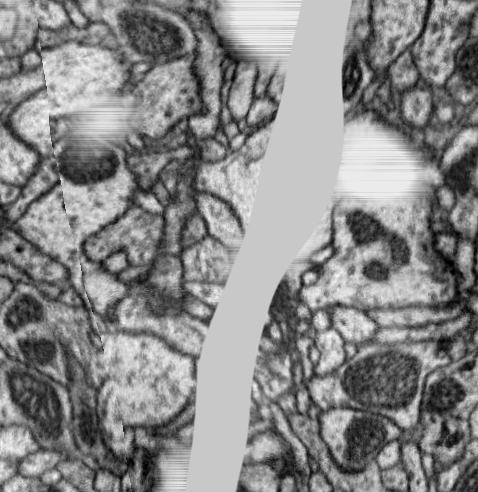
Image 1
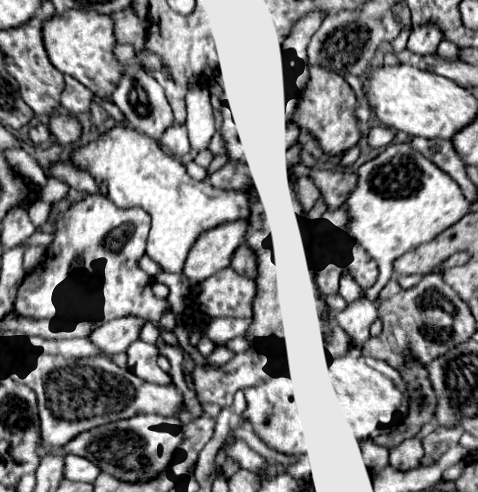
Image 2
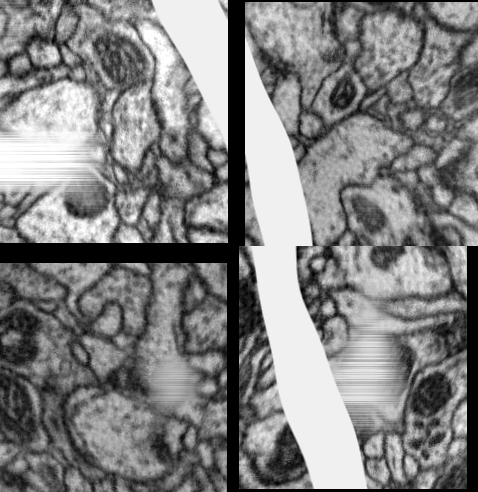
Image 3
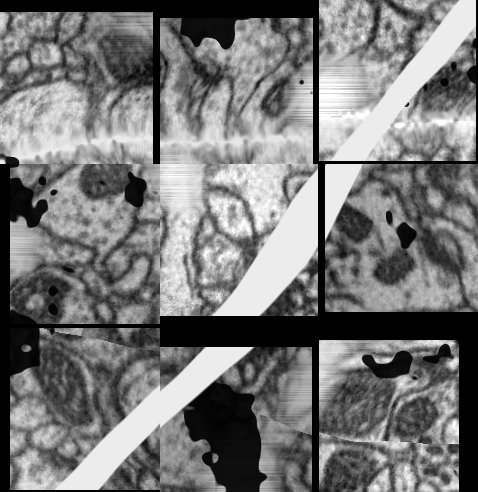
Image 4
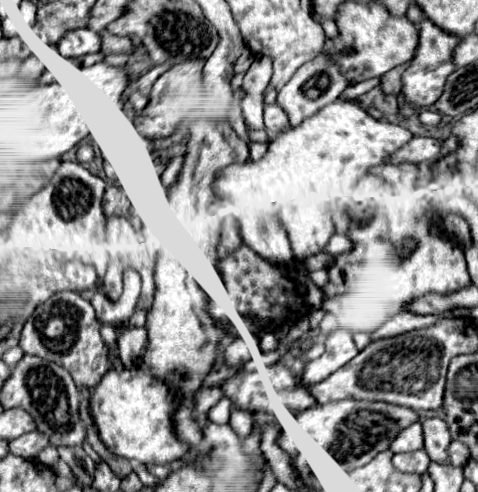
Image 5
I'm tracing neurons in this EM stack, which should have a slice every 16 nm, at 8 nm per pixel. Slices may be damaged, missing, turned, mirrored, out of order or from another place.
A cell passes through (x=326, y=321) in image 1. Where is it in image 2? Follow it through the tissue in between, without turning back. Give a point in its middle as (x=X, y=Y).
(x=149, y=333)

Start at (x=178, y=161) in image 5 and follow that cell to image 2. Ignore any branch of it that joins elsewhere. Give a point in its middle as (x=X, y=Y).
(x=307, y=194)

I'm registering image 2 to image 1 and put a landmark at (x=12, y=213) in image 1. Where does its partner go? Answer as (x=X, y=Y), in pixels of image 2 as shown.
(x=474, y=195)

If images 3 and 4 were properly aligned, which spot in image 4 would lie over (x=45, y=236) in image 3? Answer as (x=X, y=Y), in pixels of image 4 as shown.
(x=60, y=219)

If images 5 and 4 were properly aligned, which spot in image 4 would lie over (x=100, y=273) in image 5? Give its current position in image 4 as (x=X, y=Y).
(x=102, y=254)

